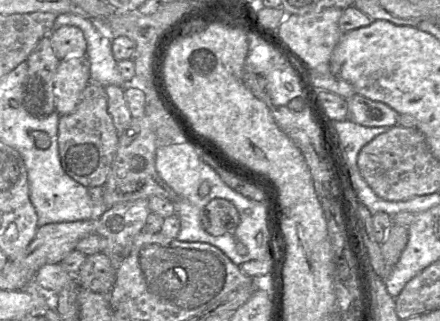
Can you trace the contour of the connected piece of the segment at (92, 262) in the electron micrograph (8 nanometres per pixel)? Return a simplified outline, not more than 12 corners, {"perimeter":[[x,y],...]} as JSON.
{"perimeter":[[103,253],[86,257],[78,284],[108,295],[116,270]]}

